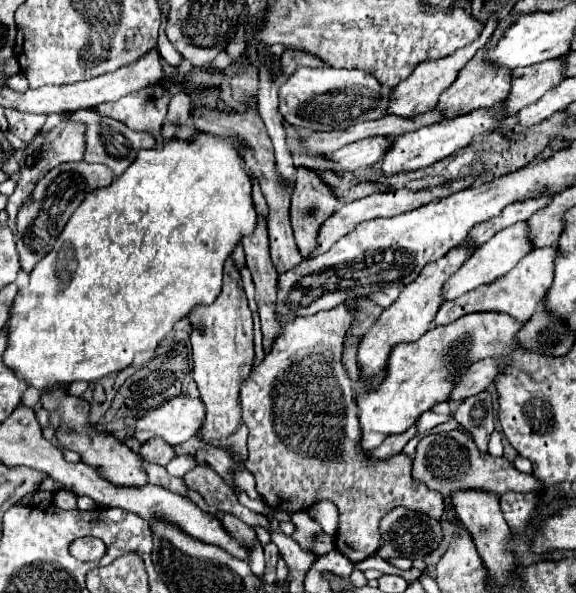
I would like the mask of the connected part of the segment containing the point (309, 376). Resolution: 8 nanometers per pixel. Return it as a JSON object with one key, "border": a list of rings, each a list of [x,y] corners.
{"border":[[[394,286],[394,288],[386,288],[386,290],[382,290],[382,292],[372,292],[372,294],[368,294],[368,296],[354,296],[354,298],[344,300],[342,304],[338,304],[338,306],[334,306],[334,308],[330,308],[330,310],[316,312],[314,316],[290,320],[288,324],[282,326],[280,334],[276,336],[276,340],[274,340],[270,352],[264,356],[264,360],[260,362],[260,366],[256,366],[256,368],[252,370],[252,374],[240,384],[242,422],[248,426],[248,460],[246,460],[246,468],[248,468],[248,470],[254,474],[254,478],[256,478],[256,490],[258,490],[258,494],[262,496],[262,500],[264,500],[270,508],[274,508],[274,510],[284,510],[284,512],[288,512],[288,514],[302,512],[302,510],[310,508],[310,506],[314,504],[314,500],[316,500],[316,502],[318,502],[318,500],[334,500],[334,504],[336,504],[336,508],[338,508],[338,532],[336,532],[336,536],[334,536],[334,544],[336,544],[336,550],[338,550],[340,554],[344,554],[350,562],[362,562],[362,560],[366,560],[368,556],[372,556],[372,554],[378,550],[378,544],[382,542],[382,538],[378,536],[378,520],[380,520],[386,512],[390,512],[390,508],[394,508],[396,504],[404,504],[406,508],[416,508],[416,510],[420,510],[420,512],[426,512],[426,514],[432,516],[432,518],[442,518],[442,512],[444,512],[444,498],[442,498],[442,494],[436,492],[436,490],[426,488],[426,484],[416,482],[416,480],[412,478],[412,458],[410,458],[410,456],[406,456],[404,452],[400,452],[400,454],[390,456],[390,458],[386,458],[386,460],[376,460],[376,462],[374,462],[370,454],[364,454],[364,450],[360,448],[362,428],[360,428],[360,422],[358,422],[358,406],[356,406],[354,400],[352,400],[352,380],[348,378],[346,368],[344,368],[344,364],[342,364],[346,334],[348,334],[348,330],[352,328],[354,310],[358,308],[358,306],[354,306],[354,304],[358,304],[362,298],[366,298],[366,300],[372,300],[374,304],[378,304],[378,306],[382,306],[382,308],[388,308],[388,306],[398,298],[398,292],[400,292],[400,288]]]}

